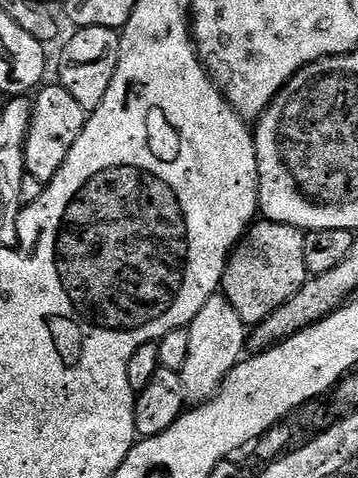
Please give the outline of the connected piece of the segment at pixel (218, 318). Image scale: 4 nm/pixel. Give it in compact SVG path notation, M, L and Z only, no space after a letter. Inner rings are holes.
M214 296L203 304L203 308L199 308L199 316L195 316L187 329L191 336L187 347L187 364L183 364L179 373L188 401L200 404L212 400L219 393L231 368L242 361L247 350L247 327L239 312L231 308L224 296Z

